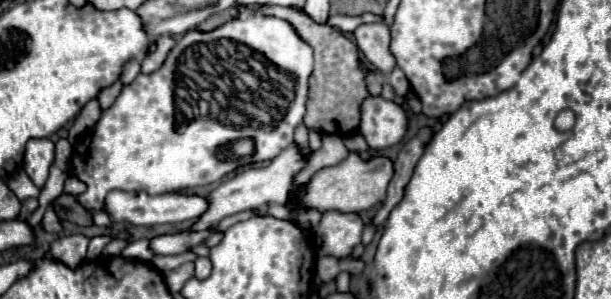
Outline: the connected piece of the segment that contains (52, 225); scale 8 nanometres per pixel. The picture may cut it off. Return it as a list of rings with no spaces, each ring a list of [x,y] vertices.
[[[50,204],[46,208],[46,214],[44,214],[42,224],[44,224],[44,230],[48,230],[48,232],[60,232],[62,230],[62,226],[58,222],[58,216],[56,216],[56,210],[54,210],[54,204]]]

